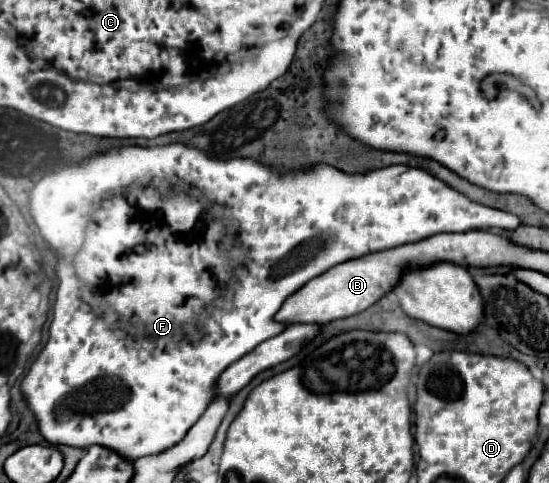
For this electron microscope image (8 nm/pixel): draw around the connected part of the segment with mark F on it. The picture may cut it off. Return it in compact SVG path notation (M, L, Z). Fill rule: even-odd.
M167 143L159 147L117 147L115 151L109 151L107 155L95 155L95 159L91 159L89 155L87 159L81 159L79 163L63 165L57 171L49 171L29 191L29 215L32 215L35 227L39 229L39 235L43 237L45 247L55 251L59 259L55 265L57 295L55 295L55 307L53 307L53 321L49 325L49 341L39 351L39 355L31 363L29 373L25 375L21 383L23 399L37 419L39 433L49 445L69 445L77 449L103 445L129 461L135 461L145 455L159 455L171 449L173 445L177 445L187 435L189 427L195 425L197 419L205 413L205 407L213 401L215 381L219 379L221 371L227 369L237 359L241 359L243 355L247 355L259 343L263 343L269 337L275 337L287 327L287 323L279 323L275 319L277 311L281 309L287 297L299 291L299 287L303 287L313 277L319 277L327 269L347 259L355 259L371 251L383 251L397 245L415 243L425 237L431 237L433 233L455 233L455 231L469 231L469 229L513 231L521 225L521 221L515 215L473 203L465 195L447 187L437 177L429 175L427 171L407 167L407 165L391 165L391 167L373 169L367 173L345 173L327 163L313 163L305 169L281 171L273 165L259 163L259 159L247 159L247 157L215 159L215 157L209 157L205 151L199 151L197 147L189 147L185 143ZM105 313L113 315L115 319L113 325L105 323L103 319Z

